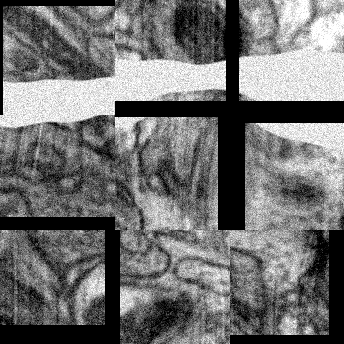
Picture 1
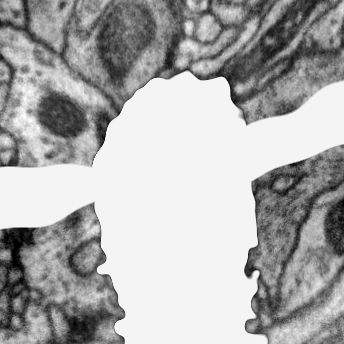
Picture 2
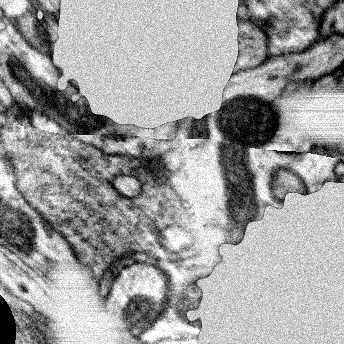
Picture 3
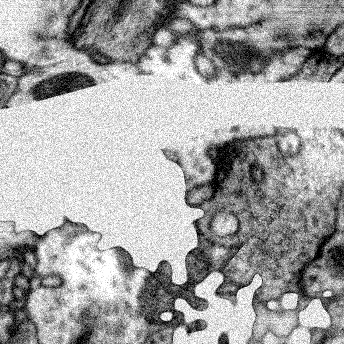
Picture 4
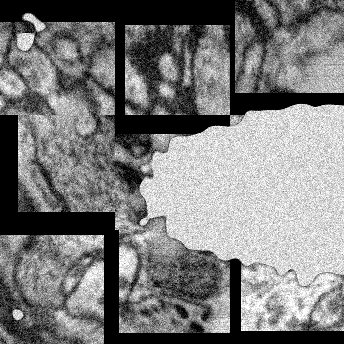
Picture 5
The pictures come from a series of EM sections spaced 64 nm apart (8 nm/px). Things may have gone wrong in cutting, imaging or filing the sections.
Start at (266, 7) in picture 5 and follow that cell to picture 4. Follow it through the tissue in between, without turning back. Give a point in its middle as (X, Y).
(78, 15)

